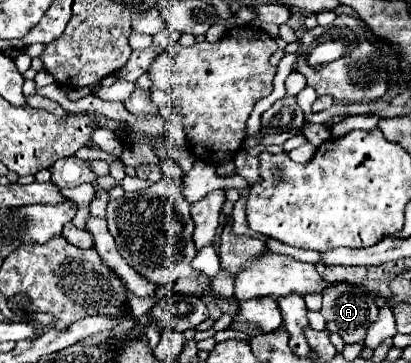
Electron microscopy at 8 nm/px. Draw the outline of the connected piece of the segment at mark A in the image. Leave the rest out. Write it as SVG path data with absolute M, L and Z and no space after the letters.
M332 283L328 287L324 287L322 291L324 299L322 299L322 317L326 319L326 329L330 333L338 333L344 343L358 343L366 337L366 329L376 321L378 317L378 305L376 299L364 291L364 287L360 285L352 285L352 283Z

